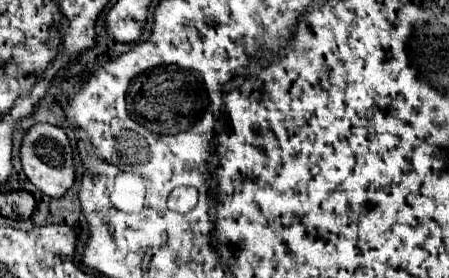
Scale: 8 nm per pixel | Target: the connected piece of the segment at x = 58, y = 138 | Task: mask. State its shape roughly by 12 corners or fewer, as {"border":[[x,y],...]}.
{"border":[[52,124],[26,130],[20,160],[28,180],[60,198],[74,182],[68,136]]}

